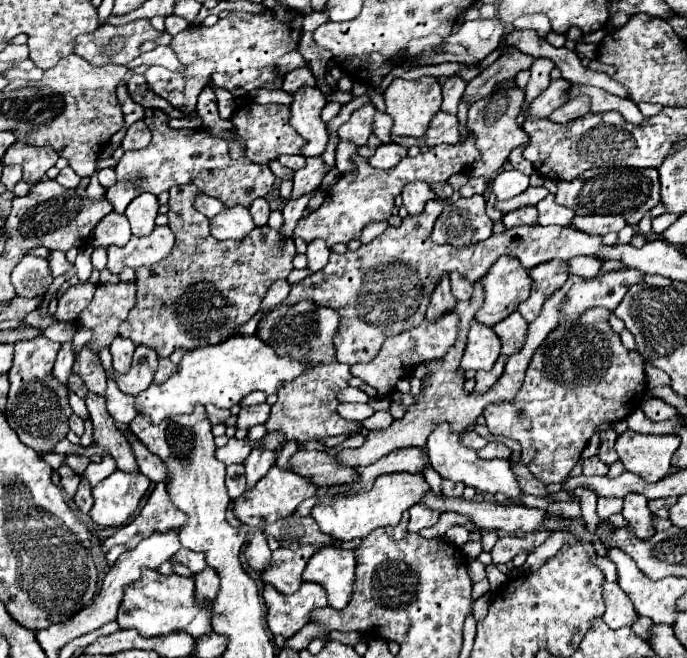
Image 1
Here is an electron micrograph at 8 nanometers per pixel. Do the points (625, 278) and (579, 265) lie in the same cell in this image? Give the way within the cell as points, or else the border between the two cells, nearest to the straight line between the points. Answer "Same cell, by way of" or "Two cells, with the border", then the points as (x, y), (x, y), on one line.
Two cells, with the border (582, 279), (592, 279), (599, 274)

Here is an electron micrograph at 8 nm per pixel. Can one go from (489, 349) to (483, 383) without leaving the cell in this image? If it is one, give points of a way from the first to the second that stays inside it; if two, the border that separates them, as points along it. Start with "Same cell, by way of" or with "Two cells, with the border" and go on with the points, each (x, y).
Two cells, with the border (477, 372), (481, 370), (489, 371), (494, 366), (494, 363), (496, 363), (498, 357), (501, 354)

